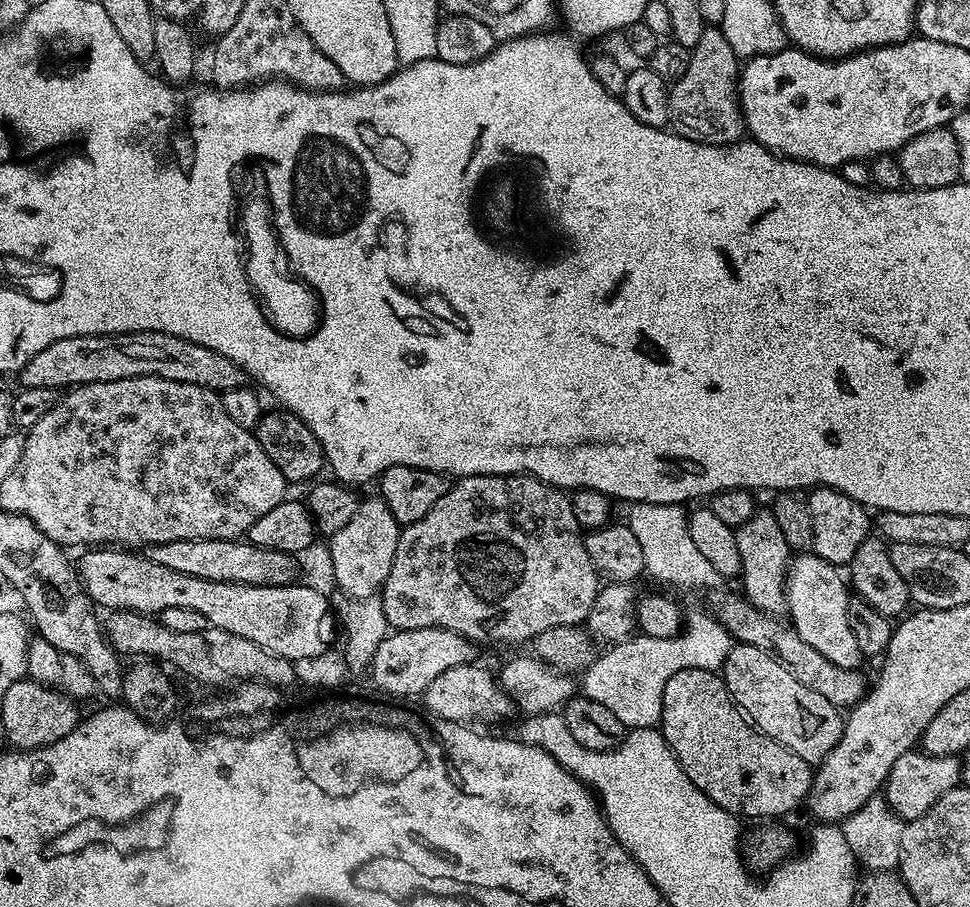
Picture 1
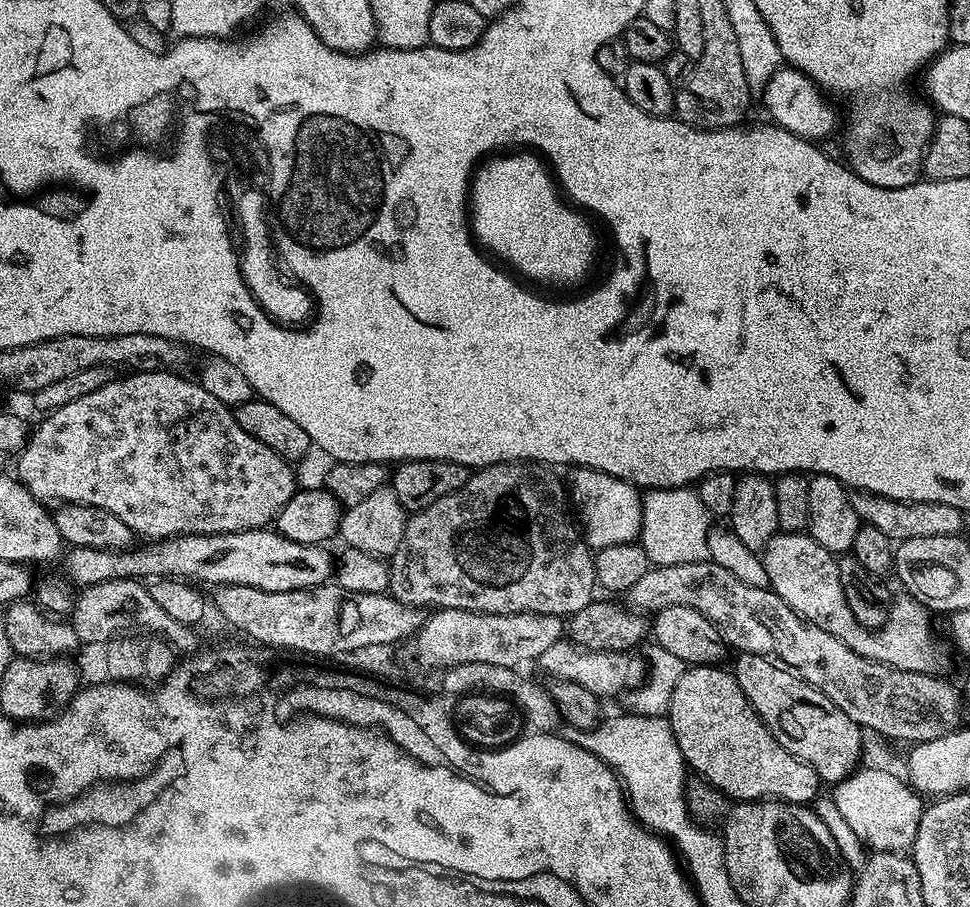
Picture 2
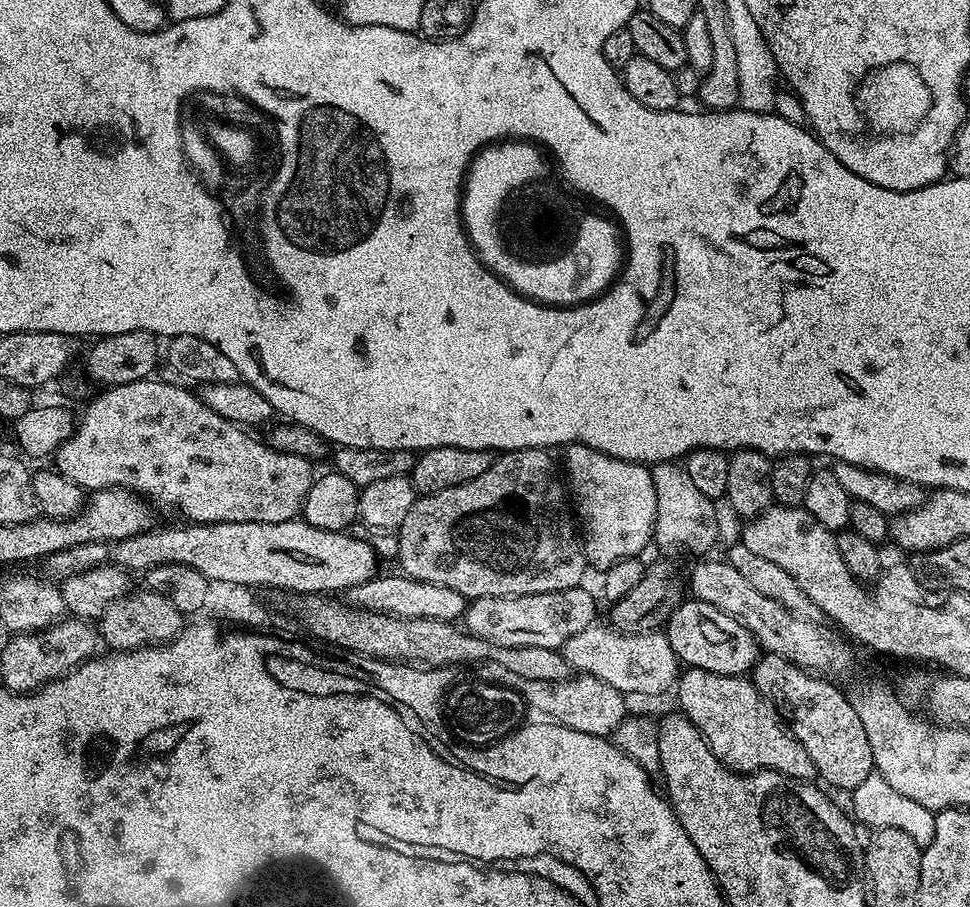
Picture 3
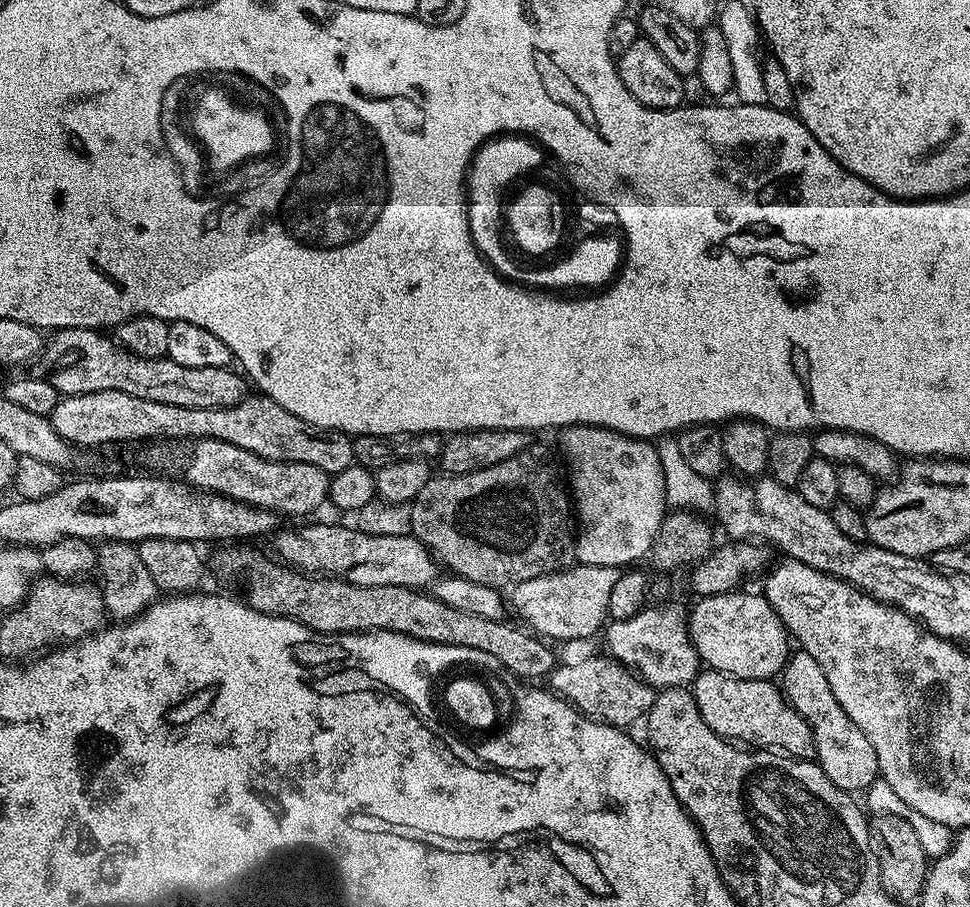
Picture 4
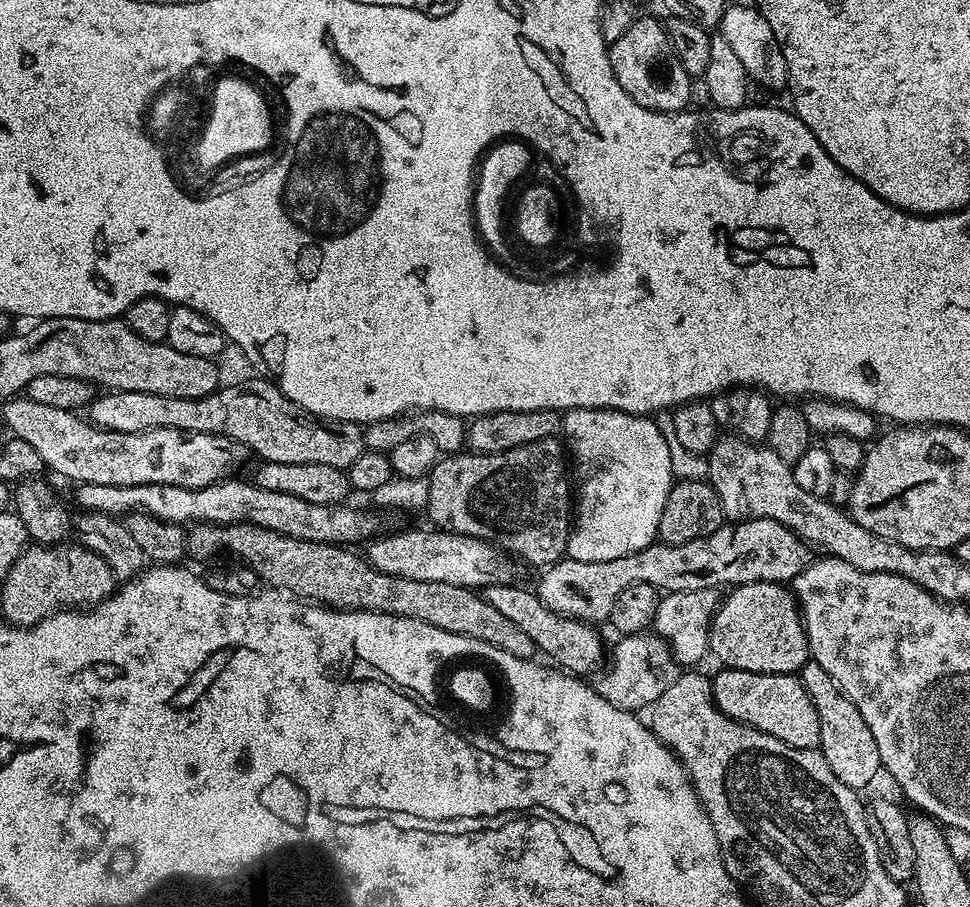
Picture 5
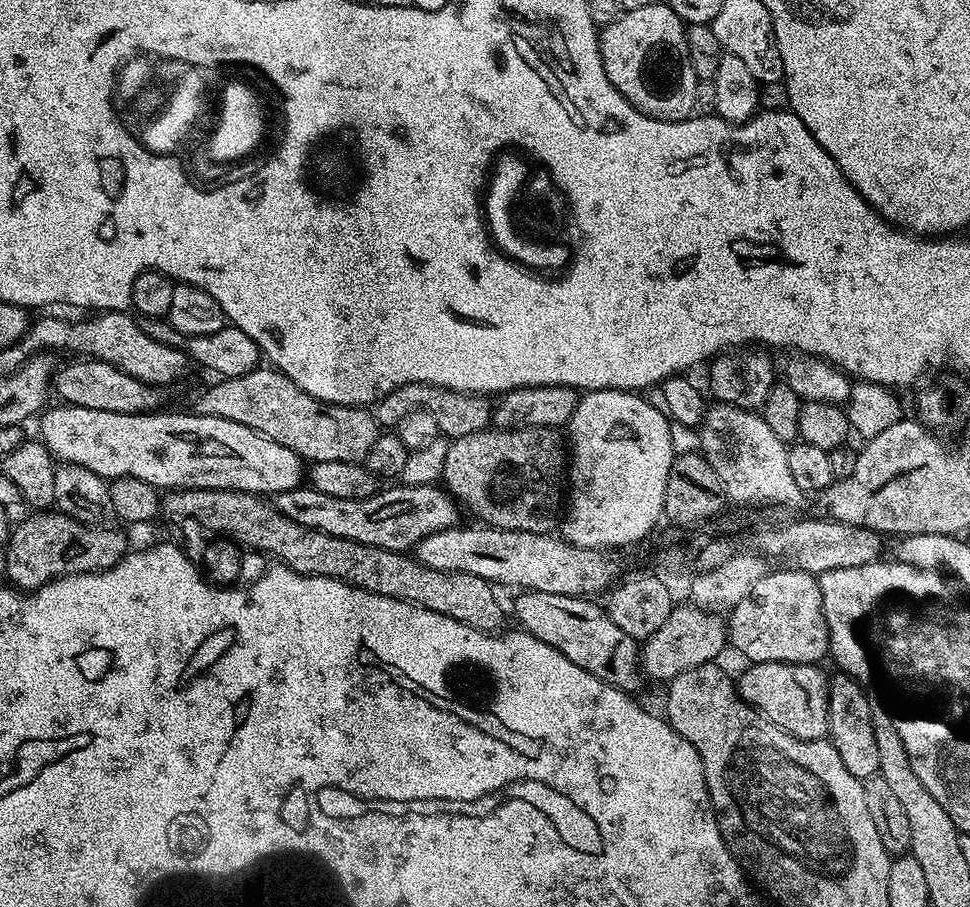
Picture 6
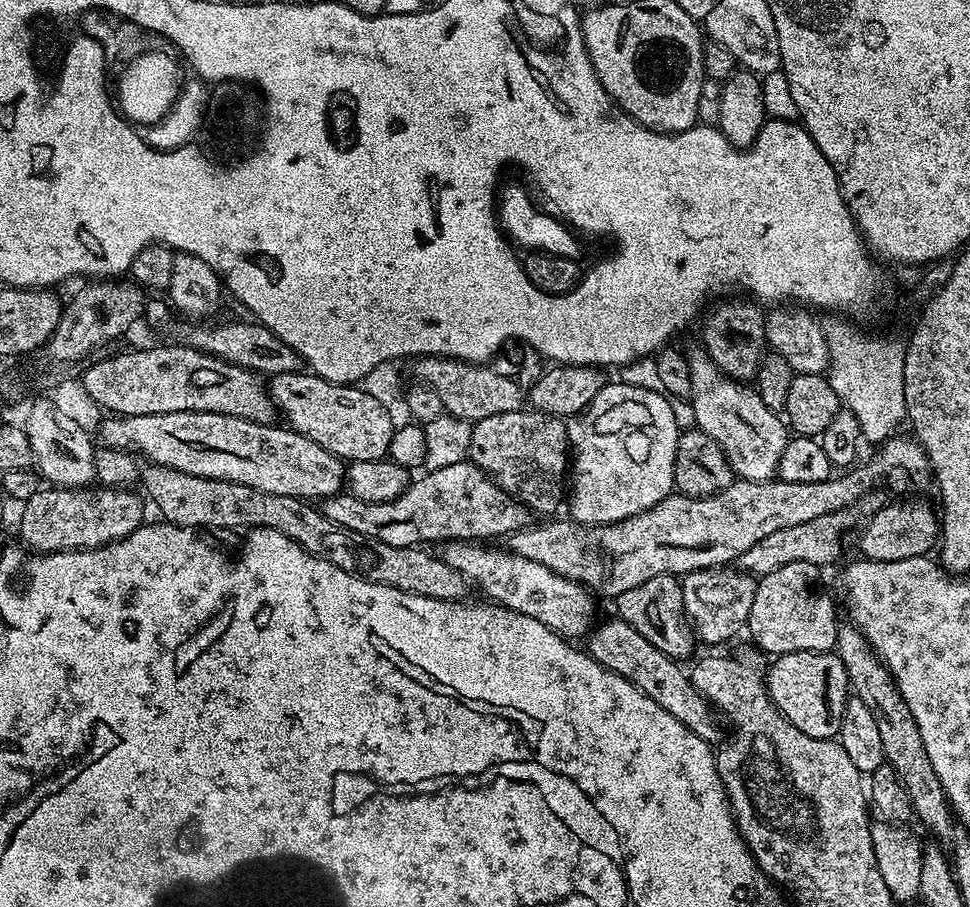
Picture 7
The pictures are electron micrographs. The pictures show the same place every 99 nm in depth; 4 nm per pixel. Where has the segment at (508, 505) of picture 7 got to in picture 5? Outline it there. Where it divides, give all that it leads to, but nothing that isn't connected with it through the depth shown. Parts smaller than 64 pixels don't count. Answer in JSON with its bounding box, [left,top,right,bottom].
[75,478,381,546]

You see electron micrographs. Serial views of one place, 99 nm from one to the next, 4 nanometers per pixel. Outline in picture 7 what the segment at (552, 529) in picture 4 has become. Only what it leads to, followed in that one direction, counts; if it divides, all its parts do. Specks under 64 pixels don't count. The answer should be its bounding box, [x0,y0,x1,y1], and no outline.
[467,410,570,512]

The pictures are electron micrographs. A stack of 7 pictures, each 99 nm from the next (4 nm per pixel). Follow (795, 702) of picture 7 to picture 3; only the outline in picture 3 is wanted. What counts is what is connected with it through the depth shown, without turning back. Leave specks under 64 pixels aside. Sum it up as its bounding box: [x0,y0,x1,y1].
[674,670,817,780]

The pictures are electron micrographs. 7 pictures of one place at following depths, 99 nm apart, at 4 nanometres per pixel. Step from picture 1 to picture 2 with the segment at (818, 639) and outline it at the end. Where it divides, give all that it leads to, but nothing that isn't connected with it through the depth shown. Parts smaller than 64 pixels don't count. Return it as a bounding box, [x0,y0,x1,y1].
[762,531,944,674]

